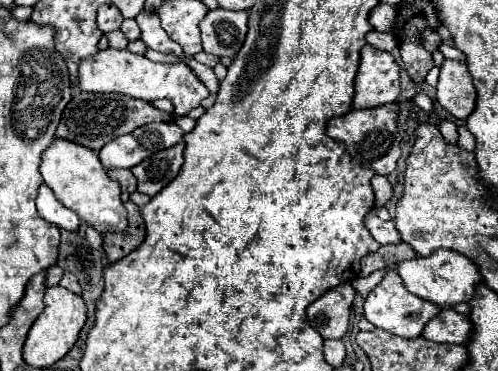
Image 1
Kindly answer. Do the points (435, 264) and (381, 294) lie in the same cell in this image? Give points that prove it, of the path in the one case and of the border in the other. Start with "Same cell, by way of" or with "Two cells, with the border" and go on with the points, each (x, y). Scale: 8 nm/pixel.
Two cells, with the border (393, 269), (400, 274), (404, 287), (410, 293), (430, 301), (430, 303), (435, 303), (441, 308)

